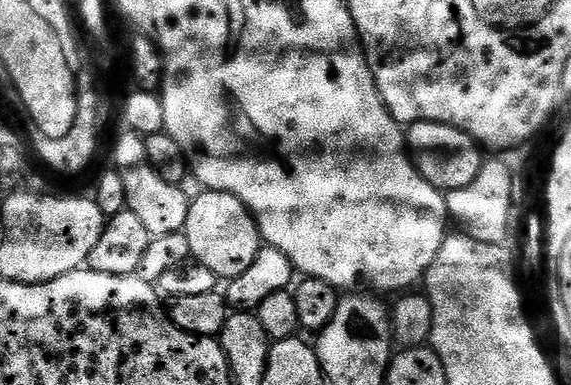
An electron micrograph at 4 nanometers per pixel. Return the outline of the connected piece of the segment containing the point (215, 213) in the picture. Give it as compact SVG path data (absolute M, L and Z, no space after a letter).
M205 189L201 195L192 199L184 233L190 256L196 262L207 265L207 269L211 269L211 273L215 273L221 281L239 277L239 273L243 273L243 269L249 268L251 261L255 261L263 246L253 212L245 208L239 197L226 191Z

